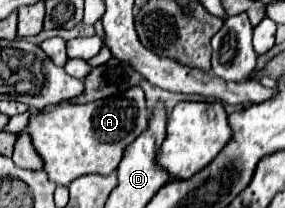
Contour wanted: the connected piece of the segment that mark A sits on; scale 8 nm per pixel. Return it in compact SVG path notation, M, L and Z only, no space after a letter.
M134 86L118 96L76 104L76 106L58 106L52 112L30 116L28 132L32 136L34 148L44 160L44 170L48 178L56 184L68 186L72 180L84 174L112 174L130 142L134 142L148 122L148 110L144 92L140 86Z

